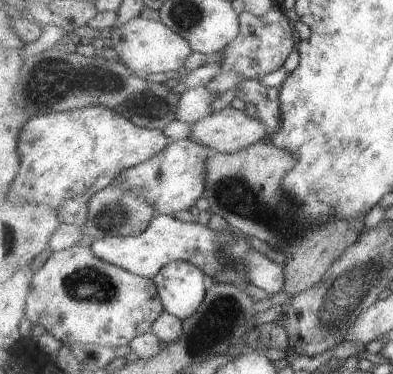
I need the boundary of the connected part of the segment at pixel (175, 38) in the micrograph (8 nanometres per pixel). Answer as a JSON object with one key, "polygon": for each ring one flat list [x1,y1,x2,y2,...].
{"polygon":[[142,17,130,21,126,26,116,28,110,37,112,49,121,55,122,63,138,76,145,77,148,73,177,73,184,63,195,53,188,39,180,33,170,29,164,22,157,20,142,19]]}

